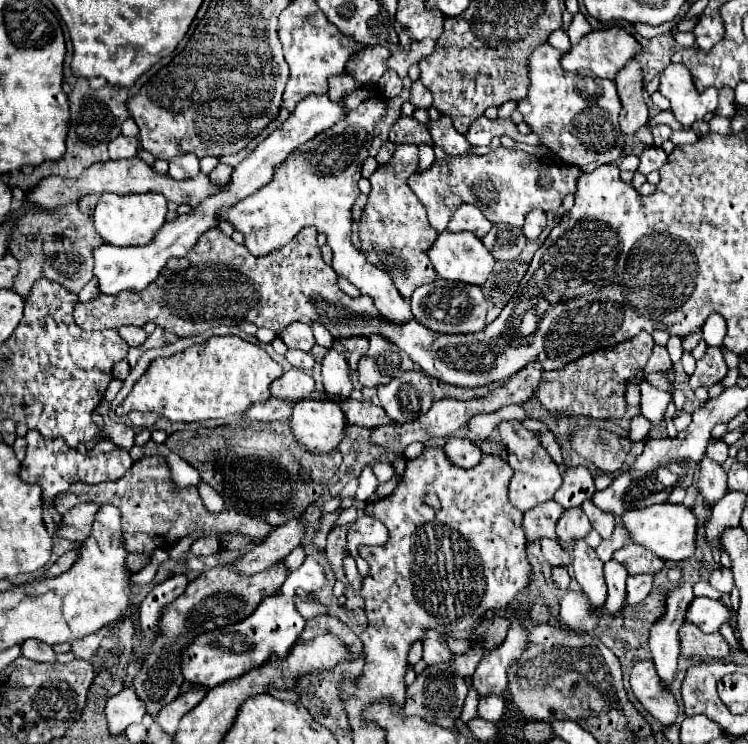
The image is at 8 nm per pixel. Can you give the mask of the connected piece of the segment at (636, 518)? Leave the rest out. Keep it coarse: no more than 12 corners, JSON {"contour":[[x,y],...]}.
{"contour":[[682,504],[622,514],[634,544],[672,562],[696,550],[696,516]]}

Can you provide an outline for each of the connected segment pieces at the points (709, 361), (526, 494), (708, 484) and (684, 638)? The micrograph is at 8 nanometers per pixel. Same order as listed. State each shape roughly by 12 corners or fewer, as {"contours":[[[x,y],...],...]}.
{"contours":[[[708,346],[690,376],[690,388],[722,382],[728,366]],[[522,422],[498,432],[514,470],[510,502],[526,512],[552,500],[562,470]],[[708,456],[700,462],[698,488],[708,506],[726,494],[726,472]],[[684,622],[680,644],[684,658],[724,660],[728,642]]]}

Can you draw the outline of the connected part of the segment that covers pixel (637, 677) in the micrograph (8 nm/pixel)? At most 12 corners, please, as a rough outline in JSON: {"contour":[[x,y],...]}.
{"contour":[[636,662],[630,686],[660,724],[674,724],[676,696],[662,686],[654,662]]}

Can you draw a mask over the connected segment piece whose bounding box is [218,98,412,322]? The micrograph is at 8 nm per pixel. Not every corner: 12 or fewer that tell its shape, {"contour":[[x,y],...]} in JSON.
{"contour":[[382,98],[302,144],[222,210],[254,256],[304,226],[338,276],[404,322],[410,304],[350,242]]}

